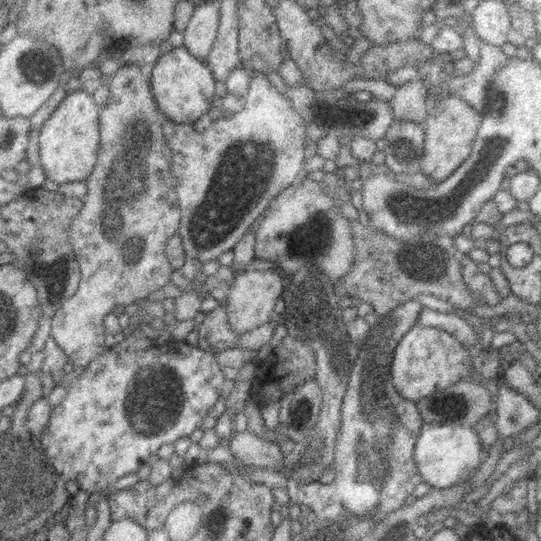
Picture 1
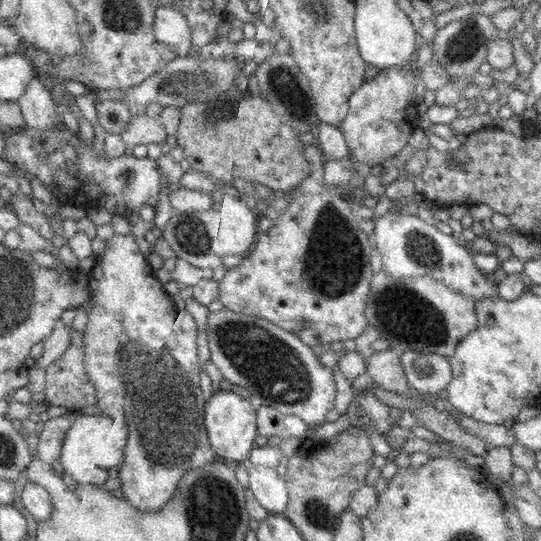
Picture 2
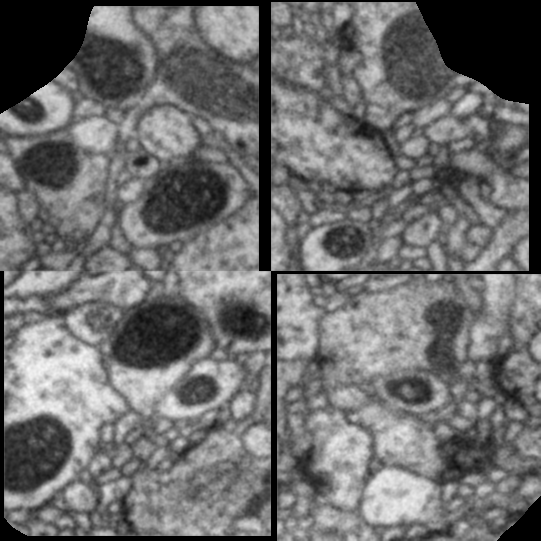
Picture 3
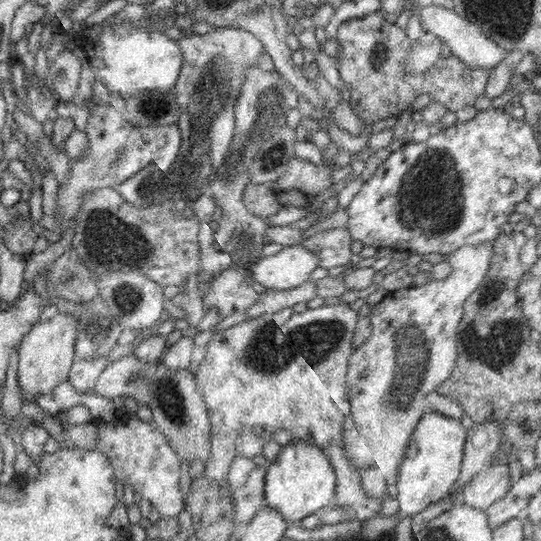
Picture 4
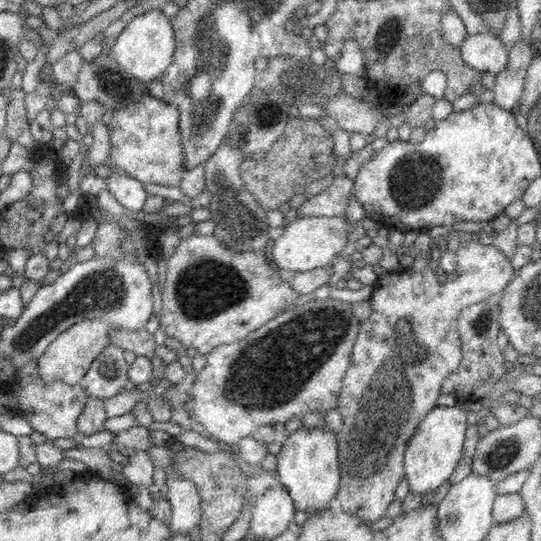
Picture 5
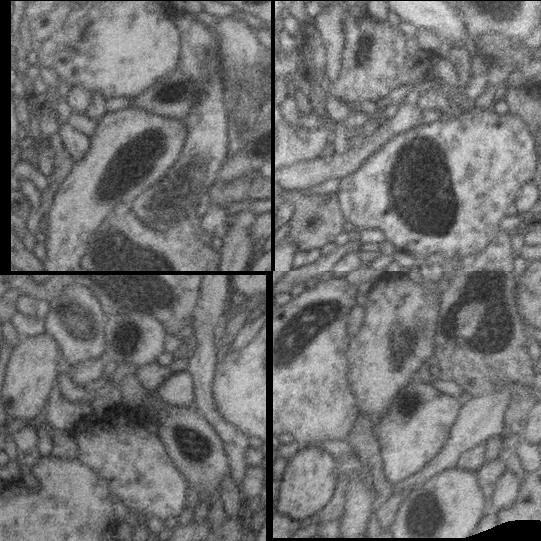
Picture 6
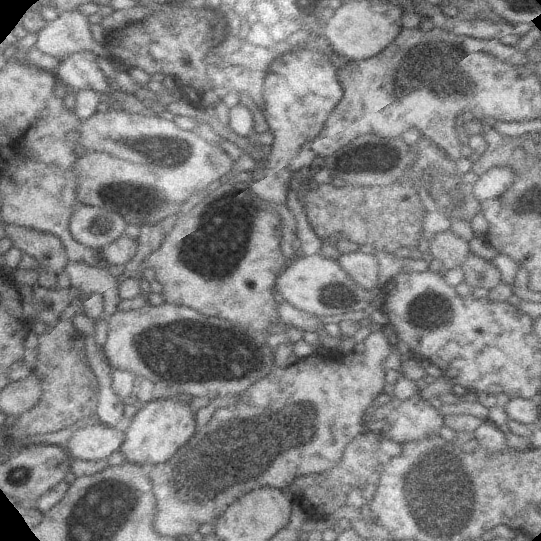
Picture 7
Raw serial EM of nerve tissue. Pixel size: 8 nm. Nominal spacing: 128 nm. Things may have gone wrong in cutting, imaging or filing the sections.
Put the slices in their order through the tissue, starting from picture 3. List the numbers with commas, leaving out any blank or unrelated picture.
3, 2, 7, 5, 1, 4, 6

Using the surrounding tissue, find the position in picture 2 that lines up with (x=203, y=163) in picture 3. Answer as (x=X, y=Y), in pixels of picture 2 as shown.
(x=231, y=367)

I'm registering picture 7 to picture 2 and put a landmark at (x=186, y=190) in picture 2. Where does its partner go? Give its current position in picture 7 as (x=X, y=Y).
(x=381, y=273)

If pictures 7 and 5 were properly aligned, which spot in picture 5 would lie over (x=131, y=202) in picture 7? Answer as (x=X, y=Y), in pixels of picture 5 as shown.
(x=115, y=339)

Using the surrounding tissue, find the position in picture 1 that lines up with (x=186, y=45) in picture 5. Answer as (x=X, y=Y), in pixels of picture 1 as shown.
(x=397, y=467)

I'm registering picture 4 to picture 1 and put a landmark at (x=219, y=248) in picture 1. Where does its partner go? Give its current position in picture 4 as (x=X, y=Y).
(x=318, y=318)

